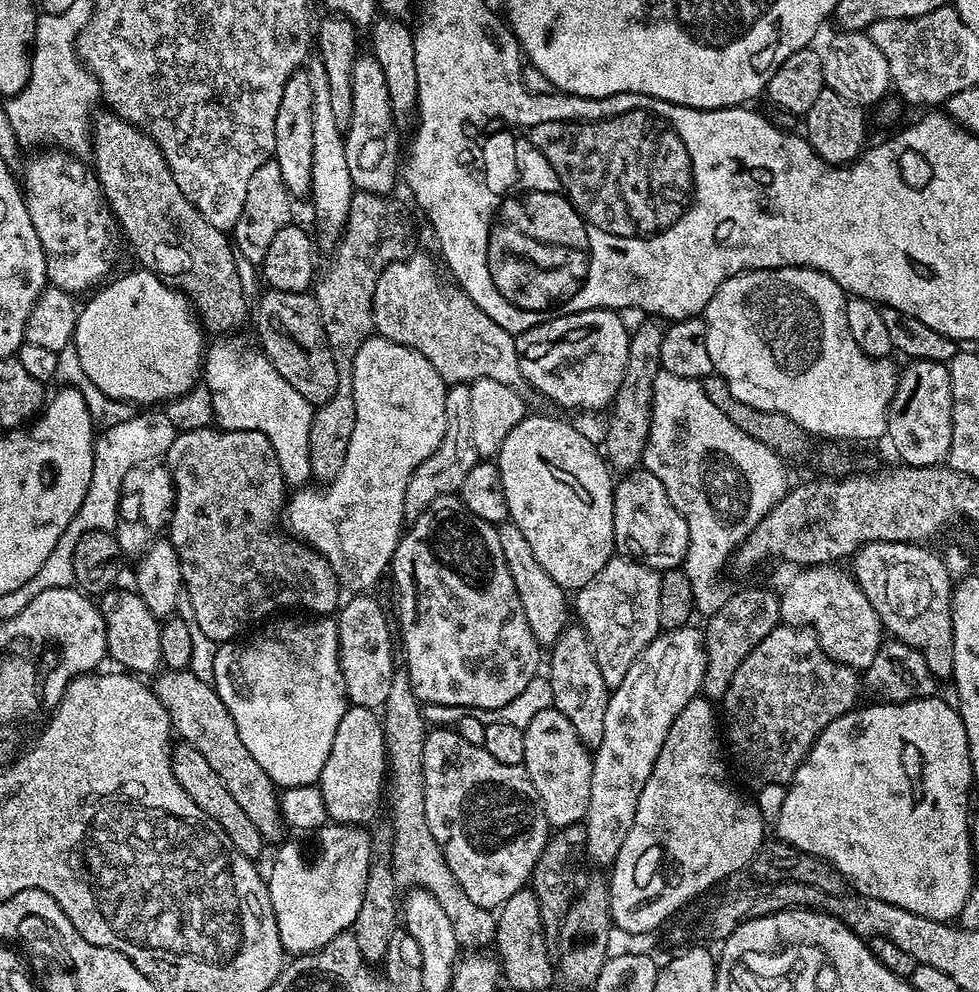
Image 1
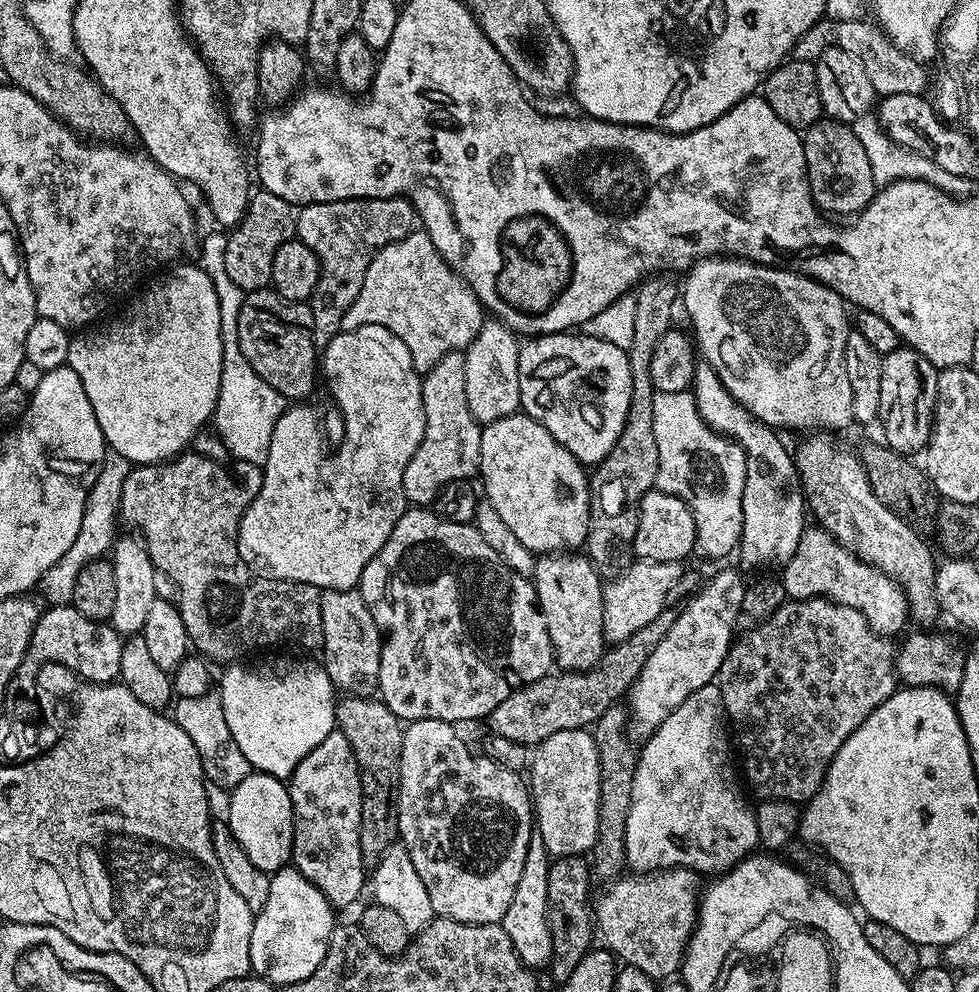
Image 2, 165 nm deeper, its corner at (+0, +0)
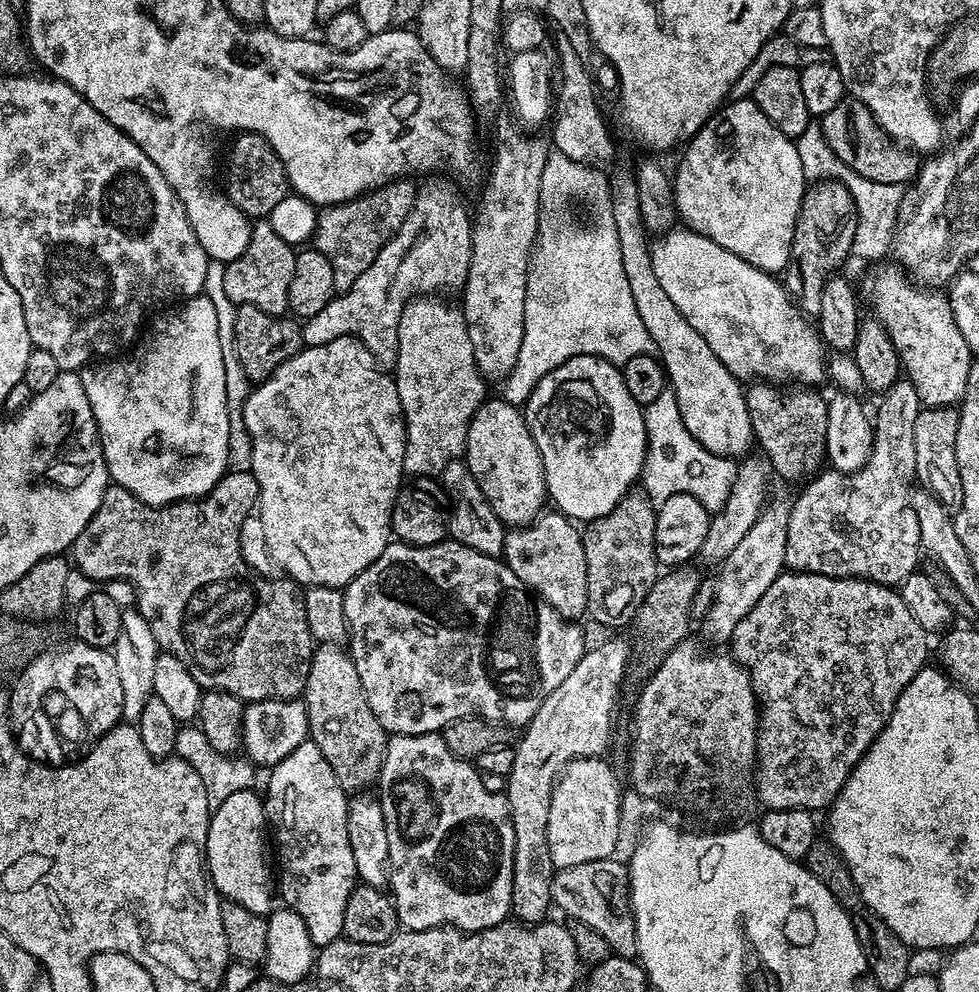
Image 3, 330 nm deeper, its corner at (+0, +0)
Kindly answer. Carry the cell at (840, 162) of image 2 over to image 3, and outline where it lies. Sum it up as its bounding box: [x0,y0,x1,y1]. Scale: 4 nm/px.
[784,183,858,318]

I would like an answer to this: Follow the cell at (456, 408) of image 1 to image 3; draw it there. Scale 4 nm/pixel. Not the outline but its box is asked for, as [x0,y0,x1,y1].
[394,294,486,477]

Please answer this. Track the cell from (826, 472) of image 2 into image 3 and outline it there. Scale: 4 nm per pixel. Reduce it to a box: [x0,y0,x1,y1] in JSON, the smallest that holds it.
[744,382,828,480]

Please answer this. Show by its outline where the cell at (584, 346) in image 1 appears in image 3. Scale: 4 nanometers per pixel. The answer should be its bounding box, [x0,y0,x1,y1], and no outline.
[523,356,648,522]

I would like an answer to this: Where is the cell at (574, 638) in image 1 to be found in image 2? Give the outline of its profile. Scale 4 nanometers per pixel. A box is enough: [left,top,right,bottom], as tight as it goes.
[531,551,604,672]

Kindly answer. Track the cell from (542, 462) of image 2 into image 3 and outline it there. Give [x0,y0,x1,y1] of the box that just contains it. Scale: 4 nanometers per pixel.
[463,398,548,528]

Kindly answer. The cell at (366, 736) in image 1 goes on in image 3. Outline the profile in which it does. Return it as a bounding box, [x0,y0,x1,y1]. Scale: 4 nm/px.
[263,739,358,949]

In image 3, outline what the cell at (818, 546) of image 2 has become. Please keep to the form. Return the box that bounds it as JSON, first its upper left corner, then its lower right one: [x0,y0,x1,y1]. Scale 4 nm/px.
[784,378,922,586]

